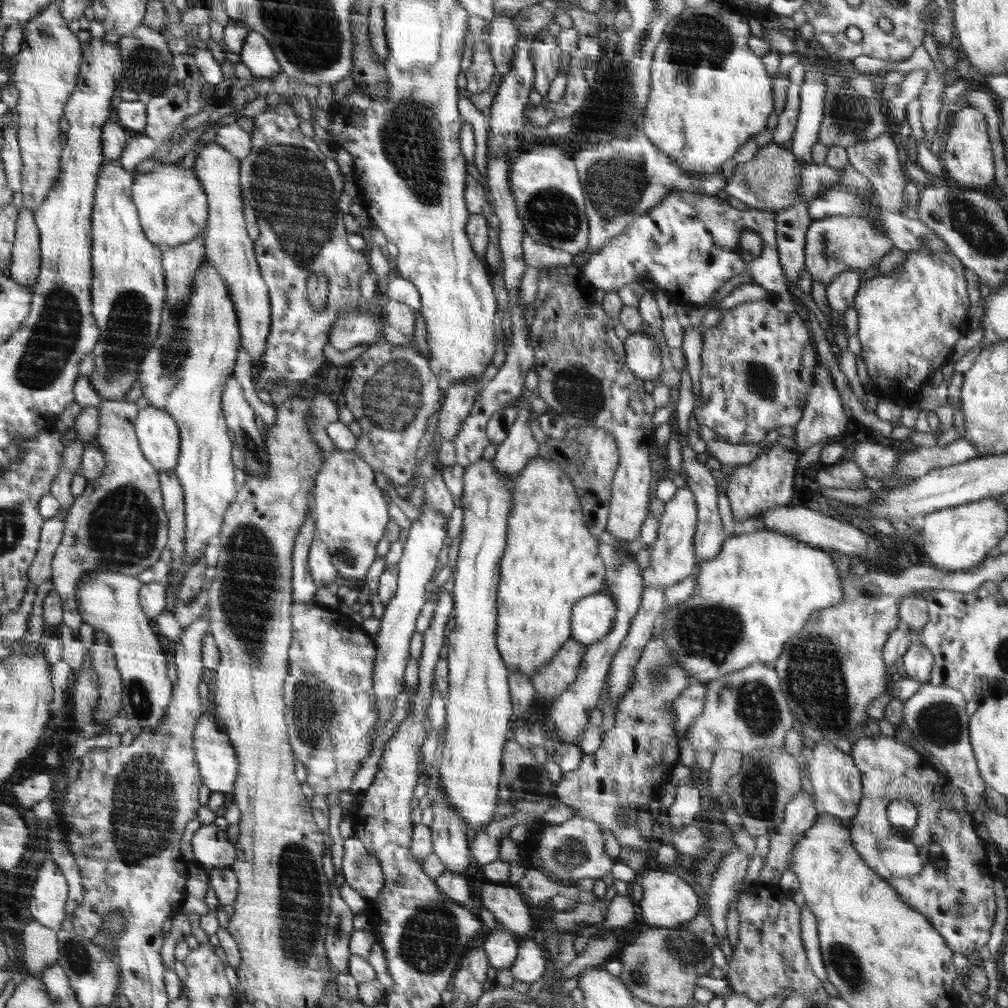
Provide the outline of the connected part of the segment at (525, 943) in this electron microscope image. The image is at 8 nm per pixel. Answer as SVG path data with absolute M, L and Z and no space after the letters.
M523 938L519 941L518 957L510 968L515 980L532 984L540 981L549 966L549 957L542 948L531 939Z

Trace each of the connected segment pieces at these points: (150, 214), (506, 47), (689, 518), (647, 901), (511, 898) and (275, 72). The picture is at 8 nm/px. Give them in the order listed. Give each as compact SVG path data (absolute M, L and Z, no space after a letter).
M172 164L137 174L132 186L132 197L137 205L141 227L154 244L166 248L190 242L205 228L209 219L209 201L194 169L182 169Z
M494 17L488 28L489 47L495 72L503 77L512 68L516 43L519 39L518 26L510 17Z
M687 486L678 488L672 500L665 504L665 511L660 516L660 527L657 539L652 543L654 548L650 553L650 563L648 563L648 569L642 574L646 587L660 587L666 590L688 575L694 574L698 517L697 499L692 490Z
M646 870L638 877L644 897L640 902L640 910L644 922L650 927L673 928L690 923L698 916L698 896L690 884L686 884L681 877L672 872Z
M488 882L483 886L482 905L492 912L498 924L513 931L514 935L524 935L530 930L530 908L522 896L509 884Z
M250 31L236 57L244 62L254 78L281 78L281 66L278 64L277 55L262 33Z

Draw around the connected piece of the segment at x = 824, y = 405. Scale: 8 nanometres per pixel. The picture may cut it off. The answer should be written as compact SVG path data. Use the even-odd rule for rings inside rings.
M817 364L817 372L814 372L813 392L809 396L809 404L805 409L802 419L794 428L794 450L791 451L798 458L802 456L804 450L822 441L831 442L840 437L846 436L848 418L844 414L844 403L840 399L840 394L834 385L832 375L823 364Z

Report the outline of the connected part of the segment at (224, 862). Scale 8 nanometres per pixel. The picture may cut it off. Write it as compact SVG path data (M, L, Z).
M216 824L201 825L192 837L195 860L207 871L213 867L231 866L237 860L236 850L228 840L228 834Z

